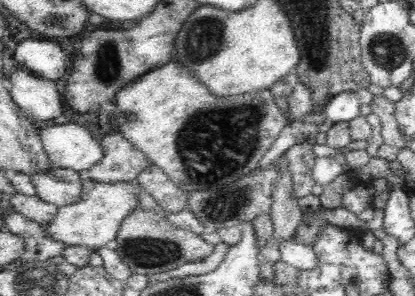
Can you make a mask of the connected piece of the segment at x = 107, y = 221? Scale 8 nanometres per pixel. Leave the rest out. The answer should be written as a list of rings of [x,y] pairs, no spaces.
[[[92,179],[81,182],[81,198],[76,204],[59,207],[52,222],[43,225],[45,236],[60,242],[66,247],[84,247],[87,250],[98,250],[100,247],[113,245],[121,221],[128,213],[138,207],[138,194],[142,188],[136,180],[130,183],[98,183]]]

